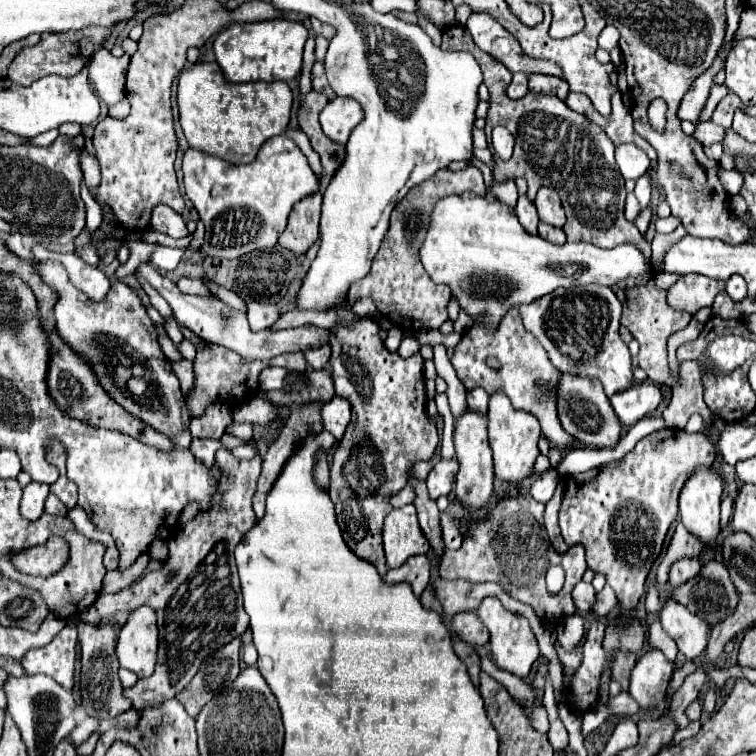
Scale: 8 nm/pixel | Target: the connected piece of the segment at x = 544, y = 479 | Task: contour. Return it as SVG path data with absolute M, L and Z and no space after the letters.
M550 468L550 470L546 470L544 474L540 474L540 476L534 480L534 484L532 484L532 488L530 488L530 494L532 494L538 502L548 502L550 496L554 494L556 484L558 484L558 472Z

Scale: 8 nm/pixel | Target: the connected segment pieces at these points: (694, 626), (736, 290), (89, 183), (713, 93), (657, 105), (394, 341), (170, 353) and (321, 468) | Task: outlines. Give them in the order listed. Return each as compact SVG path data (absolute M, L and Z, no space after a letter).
M668 598L660 610L660 622L666 634L676 640L678 650L688 660L696 660L704 654L710 628L706 626L706 622L702 622L702 618L688 612L674 598Z
M734 274L728 282L726 282L726 292L732 300L744 300L746 298L746 282L740 274Z
M88 152L82 154L82 170L84 170L84 182L86 182L86 188L92 190L98 186L100 182L100 166L96 162L94 156L90 156Z
M725 84L722 85L713 85L709 94L709 97L702 110L701 122L708 121L712 115L712 112L715 110L718 102L722 100L729 93L729 90Z
M656 98L650 102L647 115L650 126L656 132L664 132L664 128L666 128L666 102L662 98Z
M392 326L390 330L388 330L388 338L384 340L384 346L390 350L390 352L396 352L398 350L398 346L400 346L400 342L402 342L402 330L400 328L396 328L396 326Z
M158 326L158 336L160 336L160 342L162 342L162 350L164 350L164 354L166 354L172 362L180 362L180 360L182 360L182 354L180 354L178 348L168 340L168 334L166 334L164 328L160 328L160 326Z
M326 454L318 456L318 464L316 464L316 482L324 488L328 488L328 462L326 462Z

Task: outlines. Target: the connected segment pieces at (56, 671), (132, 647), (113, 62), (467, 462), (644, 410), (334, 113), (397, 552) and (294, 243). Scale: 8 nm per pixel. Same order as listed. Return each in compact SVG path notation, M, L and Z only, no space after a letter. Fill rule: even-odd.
M64 626L50 644L30 650L22 658L26 674L46 674L72 690L74 686L74 664L76 664L76 628Z
M150 606L130 612L116 640L116 656L122 668L148 678L154 672L158 650L157 616Z
M106 48L98 50L88 68L88 78L98 92L98 98L104 100L108 106L120 102L124 98L124 82L128 70L130 56L124 54L120 58L112 56Z
M476 412L462 414L454 424L454 446L460 462L460 470L456 474L456 498L464 508L486 508L494 494L494 464L492 450L488 446L486 434L486 416Z
M652 382L634 384L630 390L610 396L610 404L626 428L634 426L638 420L652 414L658 408L660 400L660 388Z
M334 98L320 112L320 126L328 138L346 144L352 128L362 120L362 108L354 98Z
M414 504L392 510L384 520L384 550L388 568L398 568L412 554L426 554L430 544L418 524Z
M316 192L292 208L288 226L282 232L278 244L294 254L306 254L318 240L318 218L320 218L322 192Z

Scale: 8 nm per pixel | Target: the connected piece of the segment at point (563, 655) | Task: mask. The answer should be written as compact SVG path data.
M558 641L555 642L554 648L558 654L560 662L563 665L563 680L566 682L566 676L576 671L576 668L580 665L582 660L582 652L578 650L578 653L567 653Z

